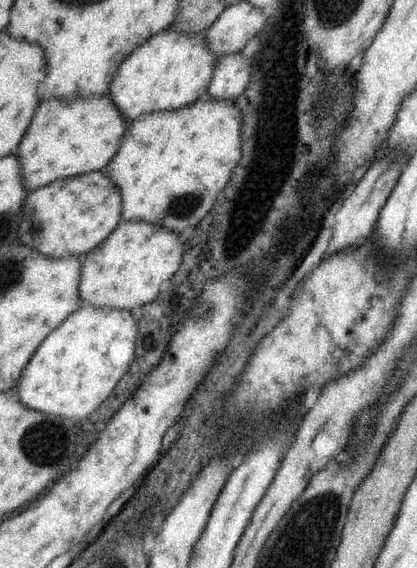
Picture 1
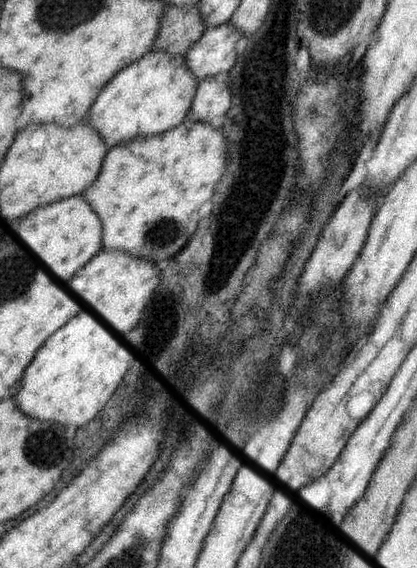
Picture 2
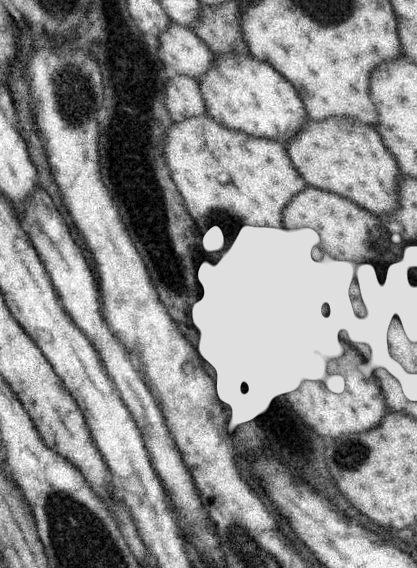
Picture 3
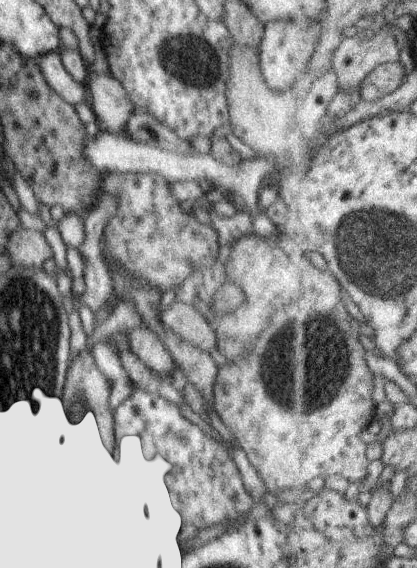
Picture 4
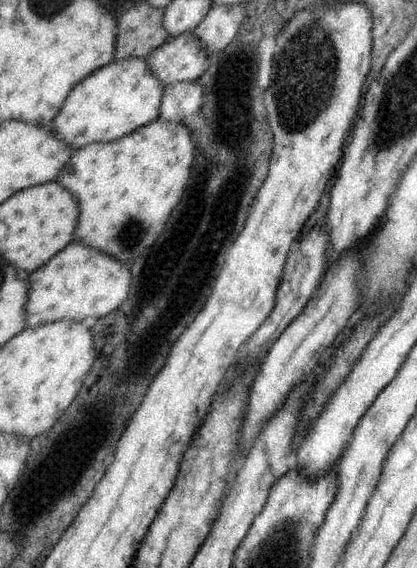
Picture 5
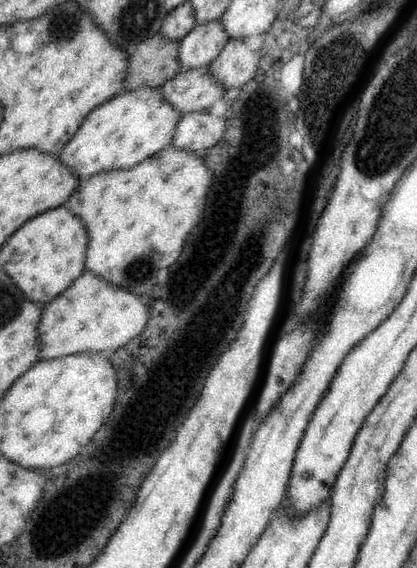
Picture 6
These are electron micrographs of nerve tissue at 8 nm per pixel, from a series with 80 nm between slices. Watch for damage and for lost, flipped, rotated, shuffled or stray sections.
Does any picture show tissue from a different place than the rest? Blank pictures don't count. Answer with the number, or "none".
4

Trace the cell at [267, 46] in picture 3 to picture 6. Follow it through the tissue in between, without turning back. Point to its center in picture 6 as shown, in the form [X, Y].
[50, 72]

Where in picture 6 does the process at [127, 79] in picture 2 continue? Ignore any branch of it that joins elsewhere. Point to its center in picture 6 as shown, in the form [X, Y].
[124, 132]

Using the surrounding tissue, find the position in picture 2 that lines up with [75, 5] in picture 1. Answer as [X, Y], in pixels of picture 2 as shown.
[62, 22]

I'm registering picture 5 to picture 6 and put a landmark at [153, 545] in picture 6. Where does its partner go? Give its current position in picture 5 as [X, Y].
[118, 517]

